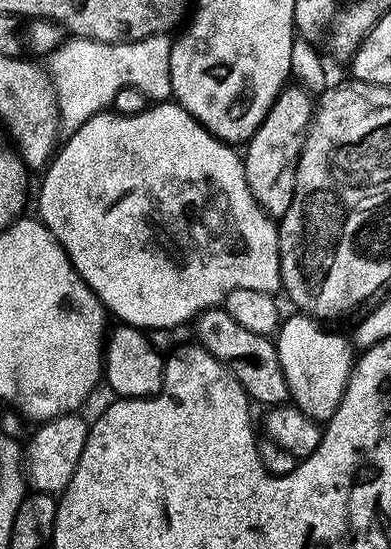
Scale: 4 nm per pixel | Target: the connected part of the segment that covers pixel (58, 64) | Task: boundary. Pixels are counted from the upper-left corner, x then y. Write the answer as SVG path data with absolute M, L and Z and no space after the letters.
M151 35L142 41L103 43L93 39L65 38L53 55L47 56L46 70L58 101L60 126L65 132L77 131L92 115L101 114L100 103L112 103L119 91L133 87L148 101L172 99L170 53L173 40L168 35Z

